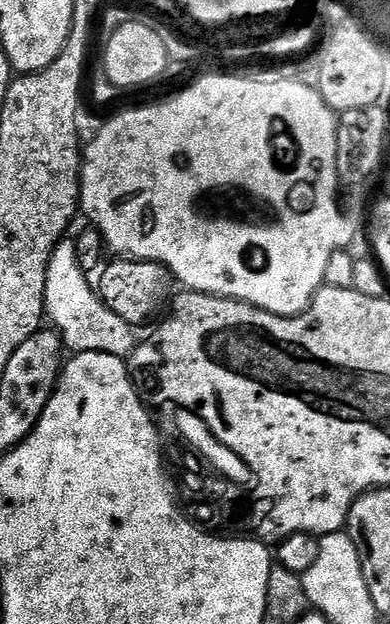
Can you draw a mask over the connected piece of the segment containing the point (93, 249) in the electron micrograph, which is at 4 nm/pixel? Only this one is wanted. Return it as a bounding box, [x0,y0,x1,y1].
[77,227,174,327]

